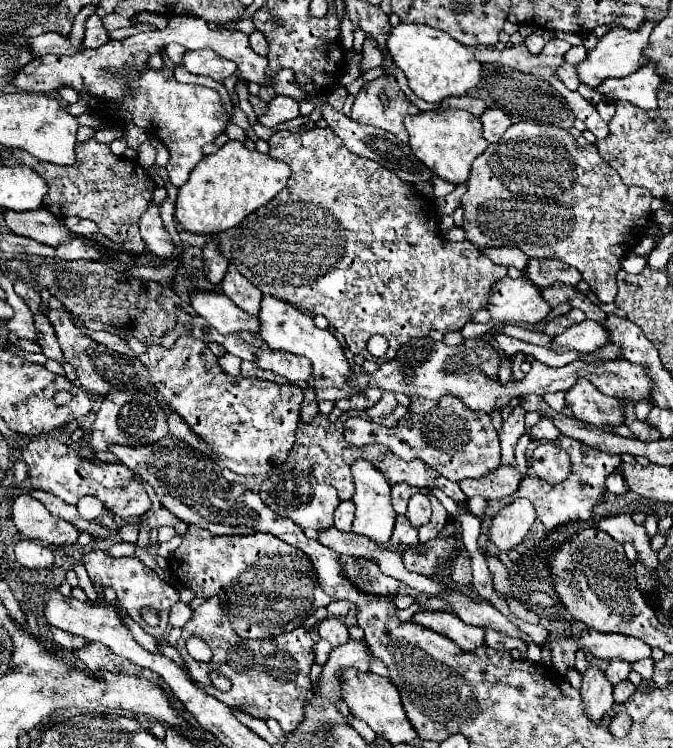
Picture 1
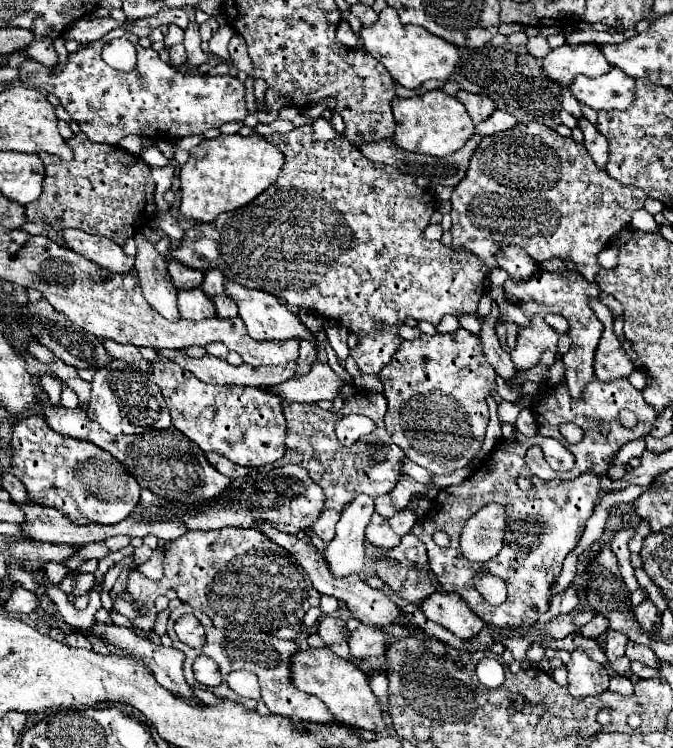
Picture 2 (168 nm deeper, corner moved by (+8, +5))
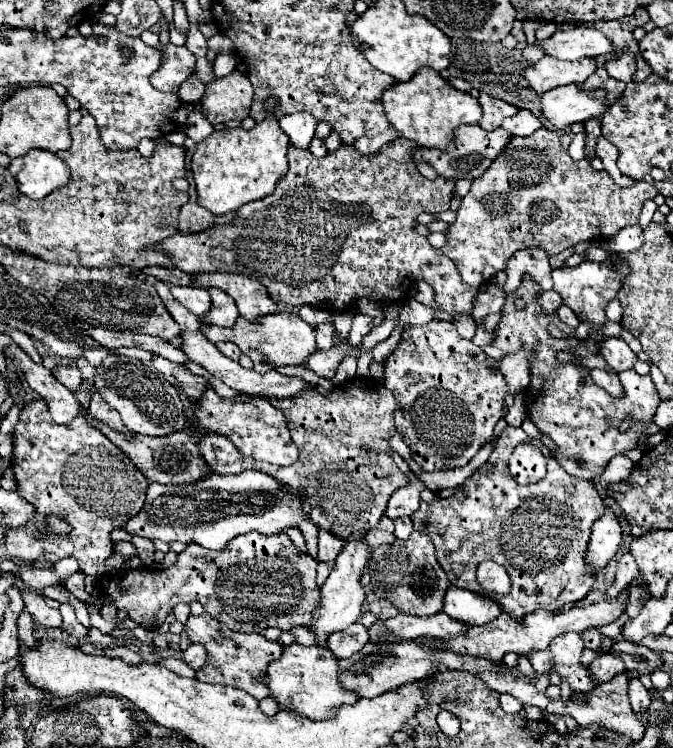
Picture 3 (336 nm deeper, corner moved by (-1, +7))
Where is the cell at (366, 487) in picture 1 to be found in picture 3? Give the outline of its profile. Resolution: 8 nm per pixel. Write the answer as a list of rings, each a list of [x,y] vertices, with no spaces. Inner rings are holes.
[[[364,538],[350,540],[342,548],[342,552],[336,560],[336,566],[332,568],[326,584],[320,588],[320,604],[314,610],[314,616],[310,620],[310,630],[316,634],[316,644],[318,646],[324,648],[326,640],[332,632],[344,630],[360,618],[360,608],[362,608],[362,602],[366,598],[364,588],[360,584],[360,574],[364,572],[364,566],[368,564],[368,558],[370,558],[370,548],[368,548]]]

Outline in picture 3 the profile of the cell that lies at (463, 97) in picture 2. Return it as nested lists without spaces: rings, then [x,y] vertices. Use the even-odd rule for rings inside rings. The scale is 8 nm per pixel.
[[[480,94],[478,98],[480,106],[482,106],[482,118],[478,120],[478,126],[480,128],[486,128],[486,130],[494,130],[498,126],[502,126],[502,120],[508,118],[508,116],[514,116],[520,108],[504,102],[504,100],[498,100],[498,98],[492,98],[488,94]]]

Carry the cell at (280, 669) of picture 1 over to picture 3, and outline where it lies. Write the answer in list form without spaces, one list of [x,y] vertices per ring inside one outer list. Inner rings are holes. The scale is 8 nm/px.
[[[190,616],[186,624],[186,634],[194,644],[202,644],[208,650],[208,664],[196,672],[200,682],[208,684],[226,684],[236,686],[252,694],[256,700],[268,696],[266,684],[260,684],[260,674],[264,674],[270,660],[278,660],[282,654],[282,646],[266,640],[262,634],[242,634],[230,630],[226,624],[214,620],[212,616]]]

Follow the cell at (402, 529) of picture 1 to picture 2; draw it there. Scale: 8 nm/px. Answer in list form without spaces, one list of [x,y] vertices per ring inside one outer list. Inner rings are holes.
[[[377,512],[373,514],[373,520],[365,530],[365,538],[367,538],[367,542],[371,542],[379,548],[393,548],[401,540],[401,536],[393,534],[393,530],[389,526],[389,520],[387,518],[383,520],[381,514],[377,514]]]

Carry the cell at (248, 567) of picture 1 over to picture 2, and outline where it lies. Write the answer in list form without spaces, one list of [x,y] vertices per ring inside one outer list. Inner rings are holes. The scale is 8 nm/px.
[[[255,528],[189,530],[169,542],[163,562],[165,573],[157,582],[143,576],[137,568],[133,568],[127,578],[127,594],[147,606],[147,616],[139,614],[123,598],[113,600],[113,608],[141,630],[153,628],[157,616],[155,598],[170,589],[177,590],[183,602],[207,614],[217,628],[237,632],[273,632],[299,622],[311,606],[319,606],[321,594],[309,582],[309,574],[301,570],[299,562],[289,556],[287,550],[269,542],[269,538]]]

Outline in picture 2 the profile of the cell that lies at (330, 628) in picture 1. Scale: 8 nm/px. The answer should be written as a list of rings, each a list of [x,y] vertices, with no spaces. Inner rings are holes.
[[[321,616],[317,622],[317,634],[323,638],[329,650],[333,650],[341,658],[349,658],[349,646],[347,646],[349,630],[343,620],[335,616]]]

